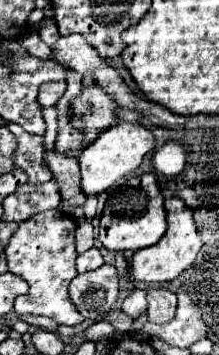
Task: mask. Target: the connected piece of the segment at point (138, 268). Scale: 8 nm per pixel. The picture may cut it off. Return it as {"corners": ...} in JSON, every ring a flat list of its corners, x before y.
{"corners":[[168,196,164,200,164,208,166,208,168,230,160,238,158,244,148,246,144,250,138,250,134,254,134,258,132,258,132,278,134,280,140,280,140,282,156,282,156,284,174,280,182,270,186,270,196,260,196,254,202,248,202,240,200,240,200,234,196,230,194,218,192,218,194,212,184,204,184,200,178,198,178,196]]}

